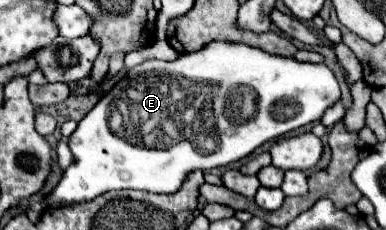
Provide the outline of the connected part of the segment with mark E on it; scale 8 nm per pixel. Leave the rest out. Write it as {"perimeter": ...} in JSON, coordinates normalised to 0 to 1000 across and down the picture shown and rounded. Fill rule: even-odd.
{"perimeter":[[[547,183],[521,226],[469,235],[453,270],[381,261],[329,304],[329,330],[246,452],[179,591],[189,713],[168,739],[132,852],[117,861],[122,896],[225,878],[256,843],[313,817],[443,843],[464,826],[490,748],[547,739],[624,696],[702,600],[826,530],[842,478],[878,435],[883,383],[847,278],[801,278],[764,252],[707,243],[635,191]],[[293,504],[313,504],[303,548],[288,548]]]}

